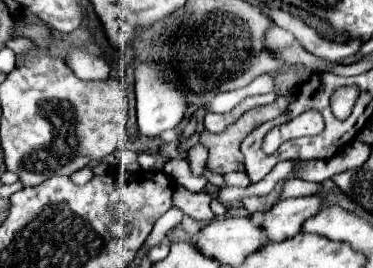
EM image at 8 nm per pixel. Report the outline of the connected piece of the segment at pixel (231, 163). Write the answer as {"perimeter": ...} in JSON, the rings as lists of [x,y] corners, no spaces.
{"perimeter":[[[294,94],[290,96],[278,96],[276,102],[268,106],[256,106],[248,110],[236,124],[228,126],[220,134],[210,134],[210,132],[200,132],[200,144],[204,144],[210,152],[208,156],[208,168],[214,174],[230,174],[230,172],[242,172],[244,170],[244,160],[240,152],[242,140],[256,130],[260,124],[274,120],[282,112],[286,112],[288,104],[296,100]]]}

